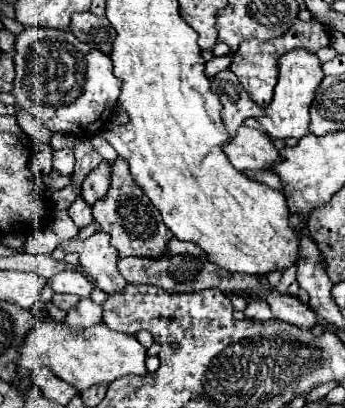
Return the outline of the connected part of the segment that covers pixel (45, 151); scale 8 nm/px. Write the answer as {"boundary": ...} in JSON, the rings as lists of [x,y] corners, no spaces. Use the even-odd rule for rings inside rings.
{"boundary":[[[44,145],[40,153],[32,159],[32,171],[36,175],[48,175],[52,171],[52,153],[54,149],[50,145]]]}

